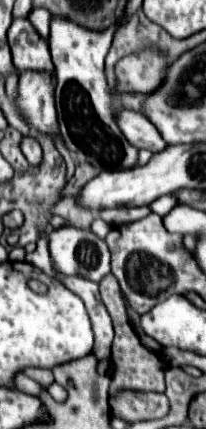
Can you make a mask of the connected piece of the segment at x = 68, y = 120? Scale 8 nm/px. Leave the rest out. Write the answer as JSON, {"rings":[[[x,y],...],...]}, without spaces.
{"rings":[[[52,16],[50,22],[50,36],[48,46],[52,54],[52,62],[56,68],[56,110],[58,110],[58,126],[60,136],[64,138],[70,152],[76,154],[80,162],[92,164],[96,170],[126,170],[136,166],[138,160],[138,148],[134,148],[120,132],[120,128],[114,124],[114,112],[118,112],[118,106],[114,104],[114,92],[106,84],[104,76],[104,58],[110,50],[112,36],[120,24],[114,24],[102,32],[94,32],[88,28],[80,28],[80,24],[74,24],[70,18]]]}

